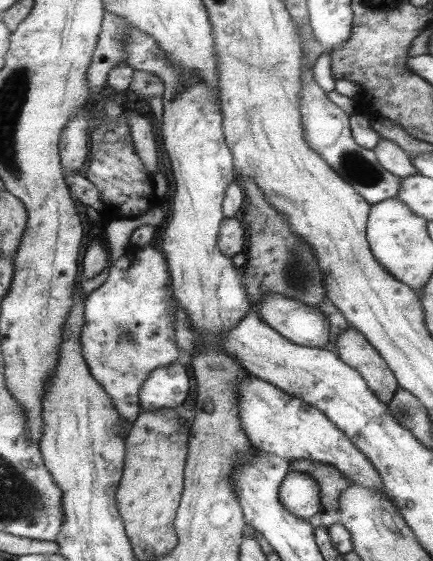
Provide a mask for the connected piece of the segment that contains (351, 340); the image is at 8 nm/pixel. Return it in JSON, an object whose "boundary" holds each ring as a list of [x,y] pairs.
{"boundary":[[[351,328],[339,335],[333,348],[347,365],[359,370],[381,401],[387,405],[392,401],[400,382],[387,360],[363,333]]]}

